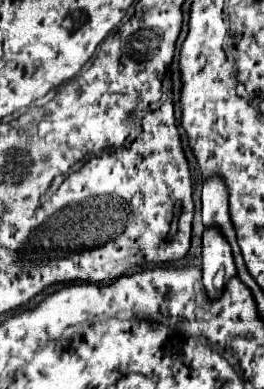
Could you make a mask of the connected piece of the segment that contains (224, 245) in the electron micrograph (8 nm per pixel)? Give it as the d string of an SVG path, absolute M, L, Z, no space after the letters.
M204 228L202 234L202 282L206 286L208 296L214 300L222 294L226 282L236 276L236 266L232 260L232 250L228 248L228 240L224 240L224 236L220 236L220 228Z

